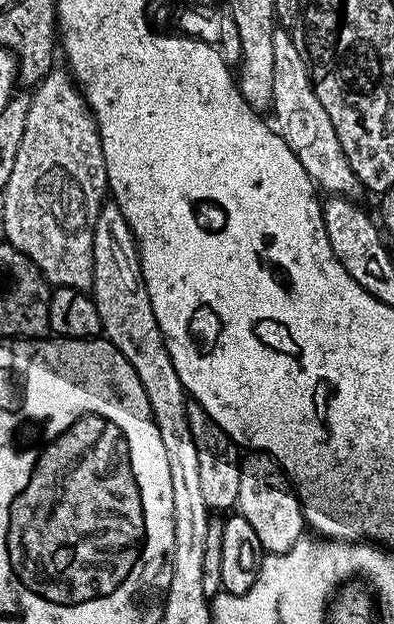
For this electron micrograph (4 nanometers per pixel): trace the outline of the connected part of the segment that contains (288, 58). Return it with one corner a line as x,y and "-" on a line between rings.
281,25
274,26
273,29
275,77
273,78
271,112
273,111
274,120
272,119
272,122
275,124
275,130
277,134
283,137
283,141
287,141
291,153
295,153
295,157
299,157
299,165
303,165
303,169
313,178
314,184
320,190
322,187
323,190
329,191
325,193
330,196
356,200
358,198
357,194
362,194
363,191
361,183
355,177
355,173
343,153
343,145
339,145
339,137
335,133
335,125
331,125
331,117
327,117
327,109
323,109
323,101
319,101
319,97
315,93
311,68
306,56
299,46
298,40
296,43
285,31
288,30

